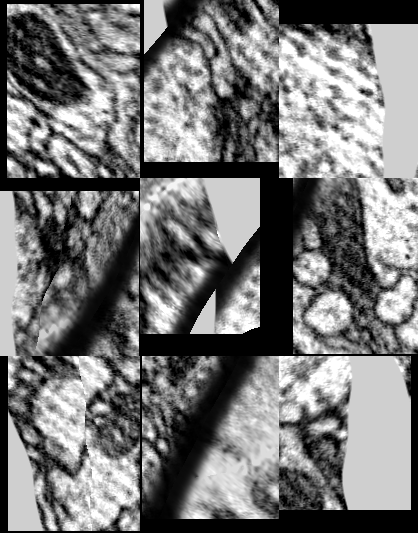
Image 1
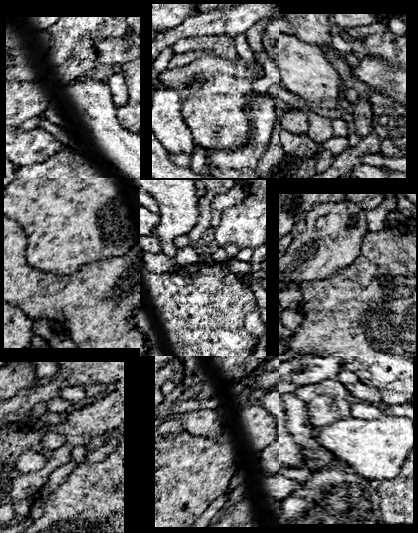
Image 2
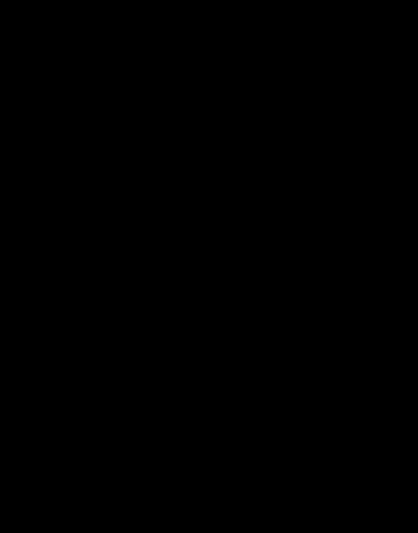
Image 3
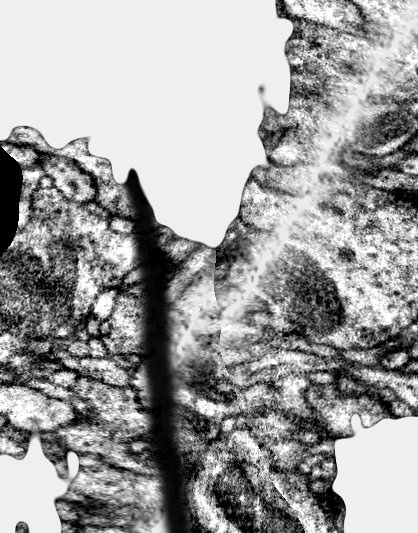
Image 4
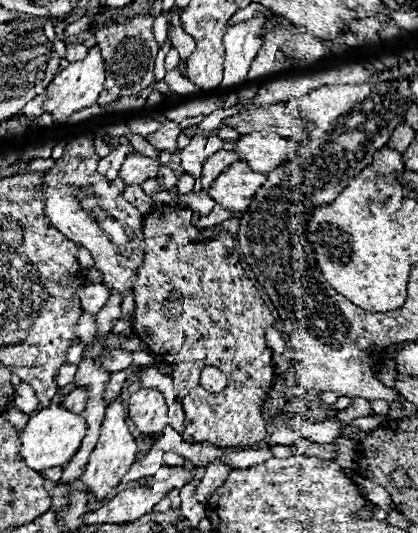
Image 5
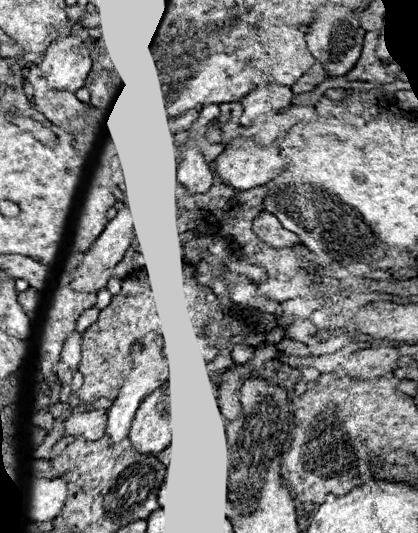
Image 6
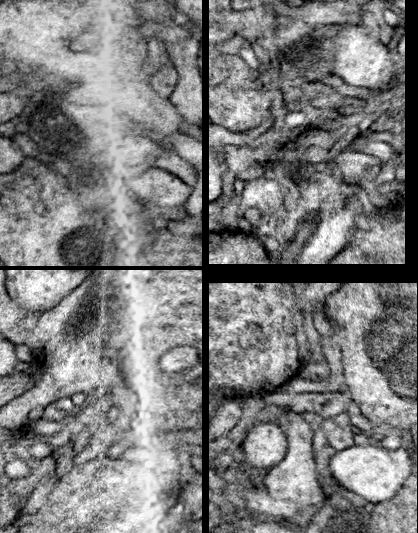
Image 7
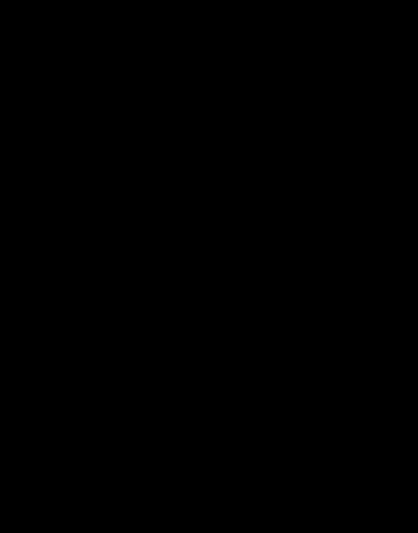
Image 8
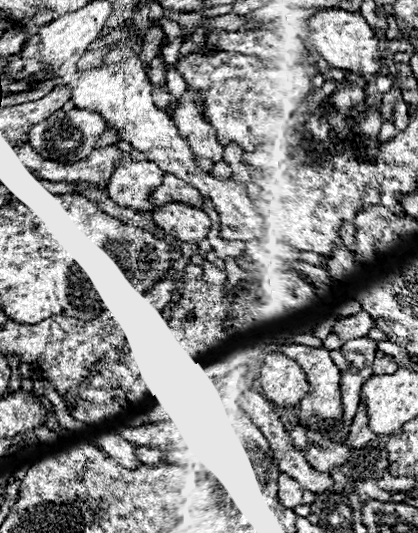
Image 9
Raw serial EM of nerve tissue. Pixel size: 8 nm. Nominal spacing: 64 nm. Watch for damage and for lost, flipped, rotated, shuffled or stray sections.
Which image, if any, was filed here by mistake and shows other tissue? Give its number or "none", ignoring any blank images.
1

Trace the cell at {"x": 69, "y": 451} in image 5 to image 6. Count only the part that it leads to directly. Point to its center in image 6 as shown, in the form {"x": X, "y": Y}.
{"x": 40, "y": 501}

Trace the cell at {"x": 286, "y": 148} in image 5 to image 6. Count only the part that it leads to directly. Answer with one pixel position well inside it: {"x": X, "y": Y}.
{"x": 268, "y": 97}

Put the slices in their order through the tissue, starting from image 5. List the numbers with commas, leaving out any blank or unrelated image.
5, 7, 2, 9, 4, 6

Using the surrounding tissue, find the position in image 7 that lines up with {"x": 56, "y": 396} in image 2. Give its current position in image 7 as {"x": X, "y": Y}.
{"x": 49, "y": 406}

